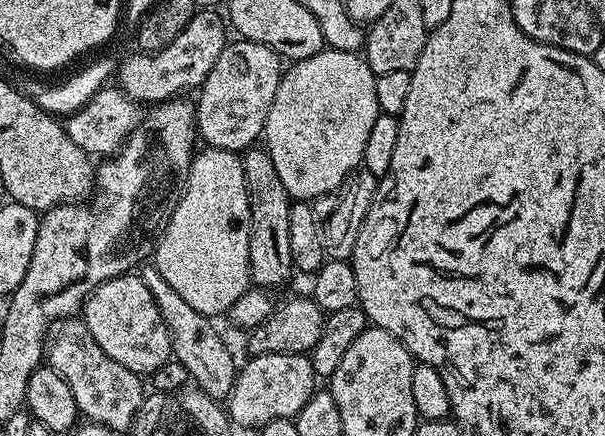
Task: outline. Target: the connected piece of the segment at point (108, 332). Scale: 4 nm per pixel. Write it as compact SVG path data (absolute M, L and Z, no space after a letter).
M138 274L119 275L94 288L83 304L81 318L89 333L93 333L97 345L101 345L113 361L121 361L125 369L150 373L172 358L171 338L165 321Z

